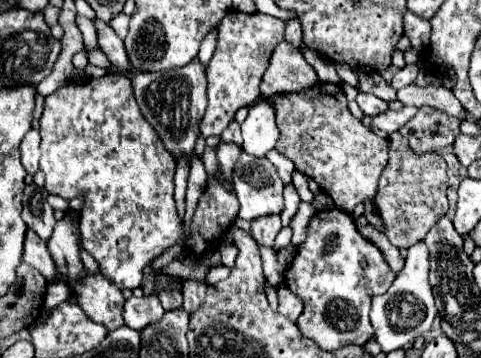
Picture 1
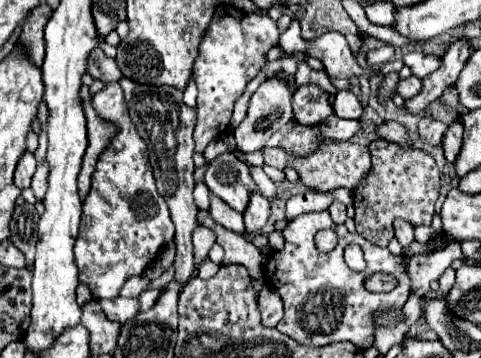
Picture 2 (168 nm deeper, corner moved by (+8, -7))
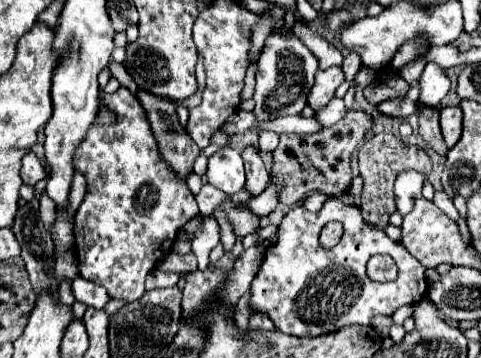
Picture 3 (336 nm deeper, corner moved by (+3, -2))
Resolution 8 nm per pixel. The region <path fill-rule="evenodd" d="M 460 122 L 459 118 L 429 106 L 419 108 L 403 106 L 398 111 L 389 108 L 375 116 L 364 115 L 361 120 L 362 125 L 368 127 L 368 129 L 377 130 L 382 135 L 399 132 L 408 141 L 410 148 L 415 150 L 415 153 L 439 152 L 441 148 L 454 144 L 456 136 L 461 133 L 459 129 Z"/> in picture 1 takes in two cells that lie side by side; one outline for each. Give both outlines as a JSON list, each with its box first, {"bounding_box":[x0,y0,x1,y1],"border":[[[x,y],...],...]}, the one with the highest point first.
[{"bounding_box":[361,106,417,135],"border":[[[403,106],[402,109],[396,111],[386,109],[386,111],[375,116],[364,115],[361,123],[368,129],[377,130],[382,135],[390,135],[399,132],[407,121],[412,120],[416,116],[417,107]]]},{"bounding_box":[399,107,459,153],"border":[[[435,107],[417,108],[416,116],[407,121],[399,133],[410,144],[415,153],[439,152],[450,144],[454,144],[459,136],[459,118],[450,116]]]}]

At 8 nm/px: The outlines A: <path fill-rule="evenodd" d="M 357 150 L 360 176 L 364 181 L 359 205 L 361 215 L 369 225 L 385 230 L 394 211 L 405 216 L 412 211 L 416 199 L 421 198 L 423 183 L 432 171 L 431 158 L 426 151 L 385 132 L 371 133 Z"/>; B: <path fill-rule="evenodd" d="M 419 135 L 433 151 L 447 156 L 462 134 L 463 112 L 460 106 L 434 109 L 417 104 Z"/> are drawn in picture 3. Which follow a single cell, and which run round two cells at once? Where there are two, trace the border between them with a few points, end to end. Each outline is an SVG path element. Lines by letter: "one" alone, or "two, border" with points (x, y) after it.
A: two, border (426, 177), (413, 168), (402, 170), (396, 175), (392, 186), (396, 209)
B: two, border (438, 109), (438, 123), (442, 139), (448, 149)

